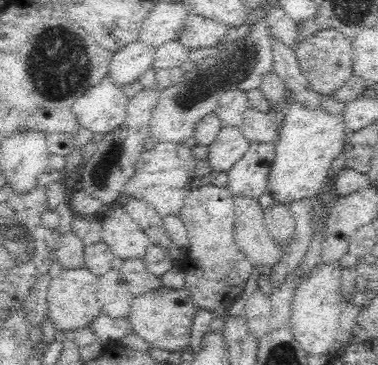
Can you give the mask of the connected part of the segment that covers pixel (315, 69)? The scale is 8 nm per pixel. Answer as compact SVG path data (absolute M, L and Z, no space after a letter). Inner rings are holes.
M323 28L295 45L302 73L312 81L311 88L319 93L332 94L341 88L353 75L353 47L350 40L334 28Z

